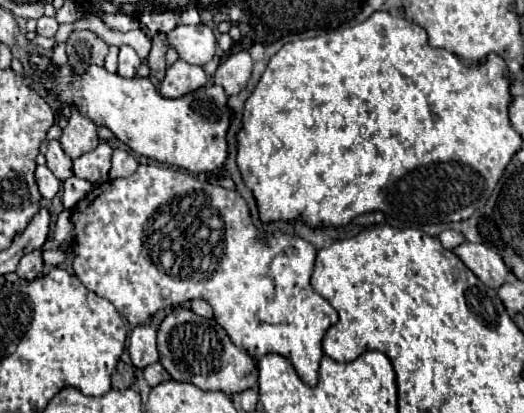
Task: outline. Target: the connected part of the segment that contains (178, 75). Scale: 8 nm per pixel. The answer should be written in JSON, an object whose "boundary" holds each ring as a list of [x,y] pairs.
{"boundary":[[[179,59],[175,65],[171,65],[167,69],[167,75],[165,75],[159,91],[163,97],[179,99],[179,97],[203,87],[205,83],[207,83],[207,79],[205,79],[205,71],[201,67],[183,63]]]}

